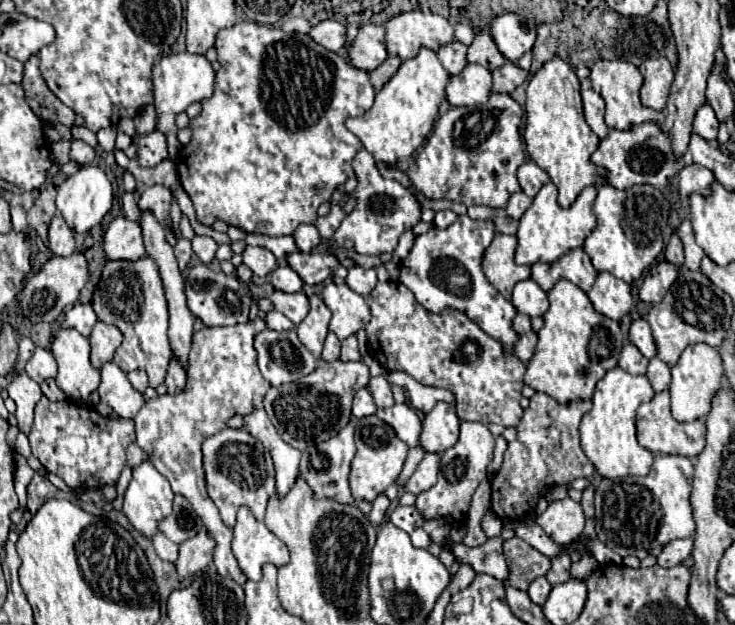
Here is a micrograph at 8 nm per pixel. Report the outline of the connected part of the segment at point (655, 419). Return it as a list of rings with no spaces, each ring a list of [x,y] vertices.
[[[657,393],[649,403],[637,409],[637,441],[641,447],[655,455],[683,455],[683,457],[697,457],[705,445],[705,429],[703,419],[691,423],[679,423],[669,413],[669,393]]]

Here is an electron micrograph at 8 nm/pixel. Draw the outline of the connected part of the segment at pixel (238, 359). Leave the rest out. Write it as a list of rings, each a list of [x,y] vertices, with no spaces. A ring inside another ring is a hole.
[[[257,317],[233,327],[203,327],[195,331],[189,351],[187,383],[183,391],[179,391],[177,395],[167,393],[149,399],[133,419],[137,429],[137,445],[147,453],[147,459],[155,465],[155,469],[171,483],[173,493],[179,493],[191,501],[193,509],[203,519],[203,525],[217,541],[217,573],[223,577],[231,577],[233,581],[239,581],[239,585],[245,585],[247,577],[239,569],[237,559],[231,551],[233,531],[223,525],[217,507],[205,491],[201,445],[207,437],[225,429],[227,421],[233,415],[247,415],[251,413],[251,409],[263,407],[263,397],[271,385],[259,373],[257,351],[253,347],[255,335],[263,329],[267,329],[267,325],[261,317]]]

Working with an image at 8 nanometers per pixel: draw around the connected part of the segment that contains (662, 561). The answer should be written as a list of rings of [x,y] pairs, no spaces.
[[[675,539],[663,547],[663,551],[657,555],[657,565],[659,567],[675,567],[683,563],[693,549],[693,539]]]

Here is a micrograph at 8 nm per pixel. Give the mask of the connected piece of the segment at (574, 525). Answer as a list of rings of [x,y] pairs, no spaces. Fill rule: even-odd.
[[[565,497],[561,501],[551,501],[545,513],[537,515],[535,523],[541,525],[555,543],[569,545],[583,533],[585,515],[579,503],[575,503],[571,497]]]

